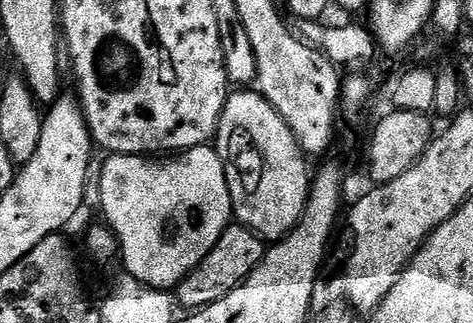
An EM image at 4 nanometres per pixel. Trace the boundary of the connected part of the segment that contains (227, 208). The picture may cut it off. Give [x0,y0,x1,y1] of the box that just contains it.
[100,144,232,292]

